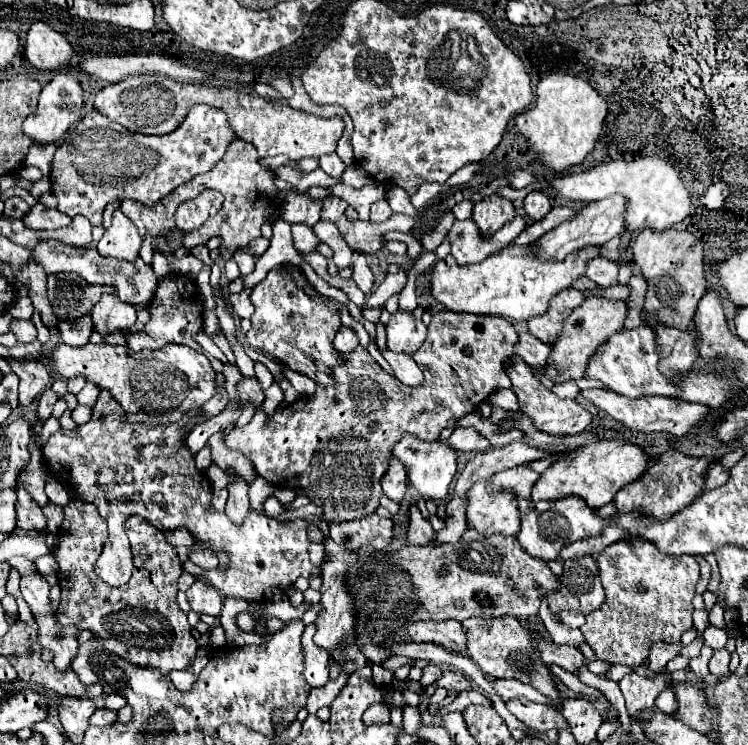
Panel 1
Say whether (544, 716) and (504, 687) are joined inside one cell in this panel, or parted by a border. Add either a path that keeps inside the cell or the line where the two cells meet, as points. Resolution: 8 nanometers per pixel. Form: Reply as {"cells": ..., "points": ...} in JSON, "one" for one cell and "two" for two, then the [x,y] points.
{"cells":"two","points":[[505,702],[508,702],[509,700],[515,698],[521,698],[534,703],[549,705],[551,708],[554,709],[559,708]]}

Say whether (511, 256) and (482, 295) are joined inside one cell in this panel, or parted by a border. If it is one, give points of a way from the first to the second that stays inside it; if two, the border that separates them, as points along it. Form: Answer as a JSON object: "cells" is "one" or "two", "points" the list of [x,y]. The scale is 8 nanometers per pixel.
{"cells":"one","points":[[485,295]]}

